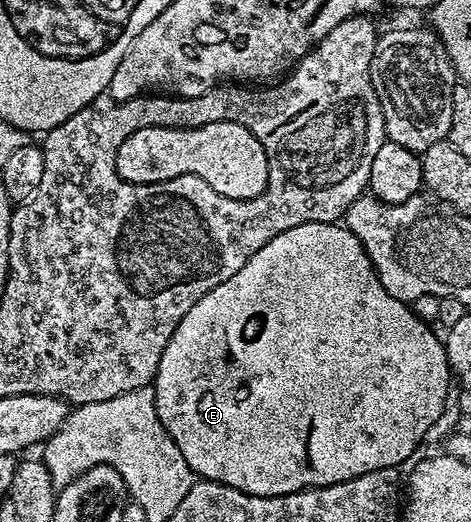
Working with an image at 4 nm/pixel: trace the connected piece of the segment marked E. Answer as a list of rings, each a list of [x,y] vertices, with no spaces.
[[[302,223],[282,231],[262,251],[258,251],[226,283],[218,283],[178,323],[162,359],[158,363],[154,388],[156,410],[162,427],[178,443],[182,459],[190,463],[193,474],[205,481],[217,481],[243,493],[259,497],[273,497],[297,493],[303,489],[317,489],[366,475],[379,469],[396,469],[425,440],[428,428],[440,417],[444,400],[448,397],[448,356],[443,340],[429,322],[424,321],[405,302],[394,299],[382,287],[360,240],[340,223]]]

